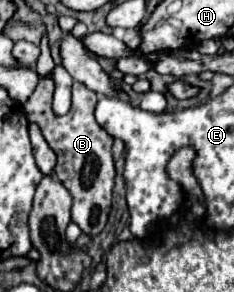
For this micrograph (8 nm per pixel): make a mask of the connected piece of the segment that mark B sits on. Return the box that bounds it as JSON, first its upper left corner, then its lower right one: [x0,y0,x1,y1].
[23,76,115,236]

